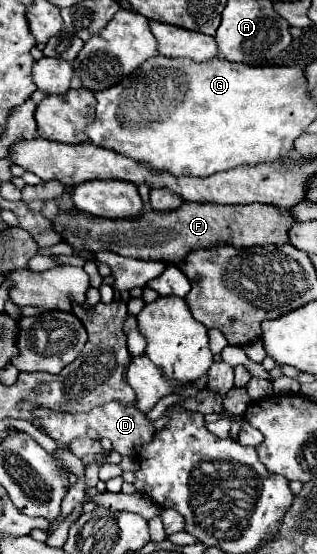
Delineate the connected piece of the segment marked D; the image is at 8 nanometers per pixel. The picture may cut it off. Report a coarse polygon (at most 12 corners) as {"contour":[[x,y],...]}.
{"contour":[[118,400],[78,414],[42,406],[42,432],[70,451],[76,438],[108,438],[138,456],[156,434],[136,404]]}

